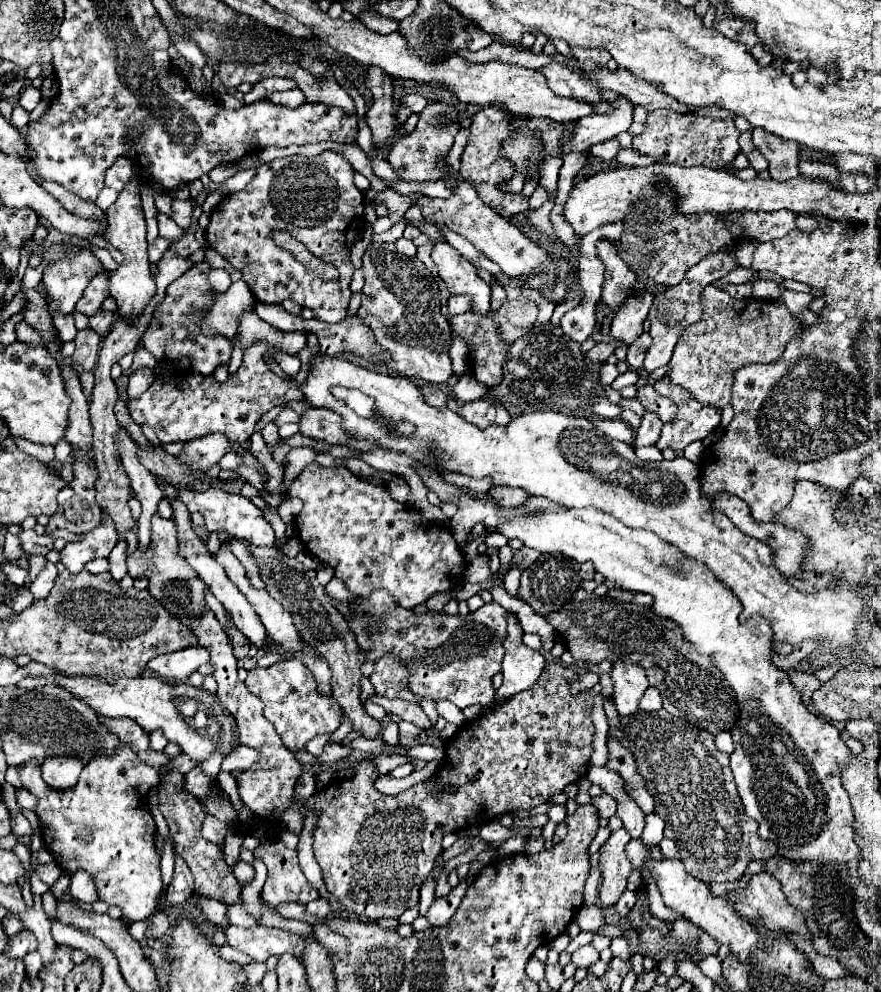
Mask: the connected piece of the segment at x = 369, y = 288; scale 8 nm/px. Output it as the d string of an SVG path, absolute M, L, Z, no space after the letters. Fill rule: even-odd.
M371 243L363 255L363 301L359 307L359 317L375 333L377 343L391 353L391 361L385 365L389 371L397 371L409 379L423 379L433 385L445 383L453 375L449 347L451 347L451 329L449 321L441 315L439 309L439 287L431 271L417 259L397 253L395 243Z

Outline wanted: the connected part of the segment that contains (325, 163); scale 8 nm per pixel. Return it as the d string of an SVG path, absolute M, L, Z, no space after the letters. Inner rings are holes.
M323 151L317 157L295 155L295 157L269 161L265 165L257 167L255 177L243 191L229 193L221 199L221 203L211 213L211 223L205 231L205 237L219 255L223 255L237 271L243 273L243 281L253 289L253 295L257 297L257 301L283 303L285 299L293 299L301 307L309 307L317 319L327 321L327 323L339 323L345 317L347 305L351 299L349 283L353 277L353 265L349 261L349 253L351 253L351 249L359 237L359 231L365 223L363 221L363 209L365 209L363 193L355 187L353 173L355 173L353 167L341 155L337 155L333 151ZM271 229L291 231L293 237L297 237L301 243L305 243L313 255L335 265L337 271L341 273L341 279L325 283L325 281L313 277L311 273L307 273L305 267L293 255L279 249L271 241Z

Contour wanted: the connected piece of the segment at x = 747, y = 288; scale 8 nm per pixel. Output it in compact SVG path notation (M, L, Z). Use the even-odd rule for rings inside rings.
M755 279L751 282L744 283L741 285L727 285L724 287L724 291L726 291L733 298L747 299L752 296L754 282Z

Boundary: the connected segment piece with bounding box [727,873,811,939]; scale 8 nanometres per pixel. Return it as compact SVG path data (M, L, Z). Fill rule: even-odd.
M759 873L759 875L753 875L749 877L745 889L741 893L737 891L729 891L727 893L727 901L741 913L741 917L745 919L753 919L753 917L761 917L763 919L763 925L767 929L785 929L785 931L795 931L795 933L801 933L805 935L807 939L811 939L807 927L805 927L805 919L803 919L803 913L797 911L793 905L787 903L783 891L781 891L781 885L775 877L771 877L769 873Z

